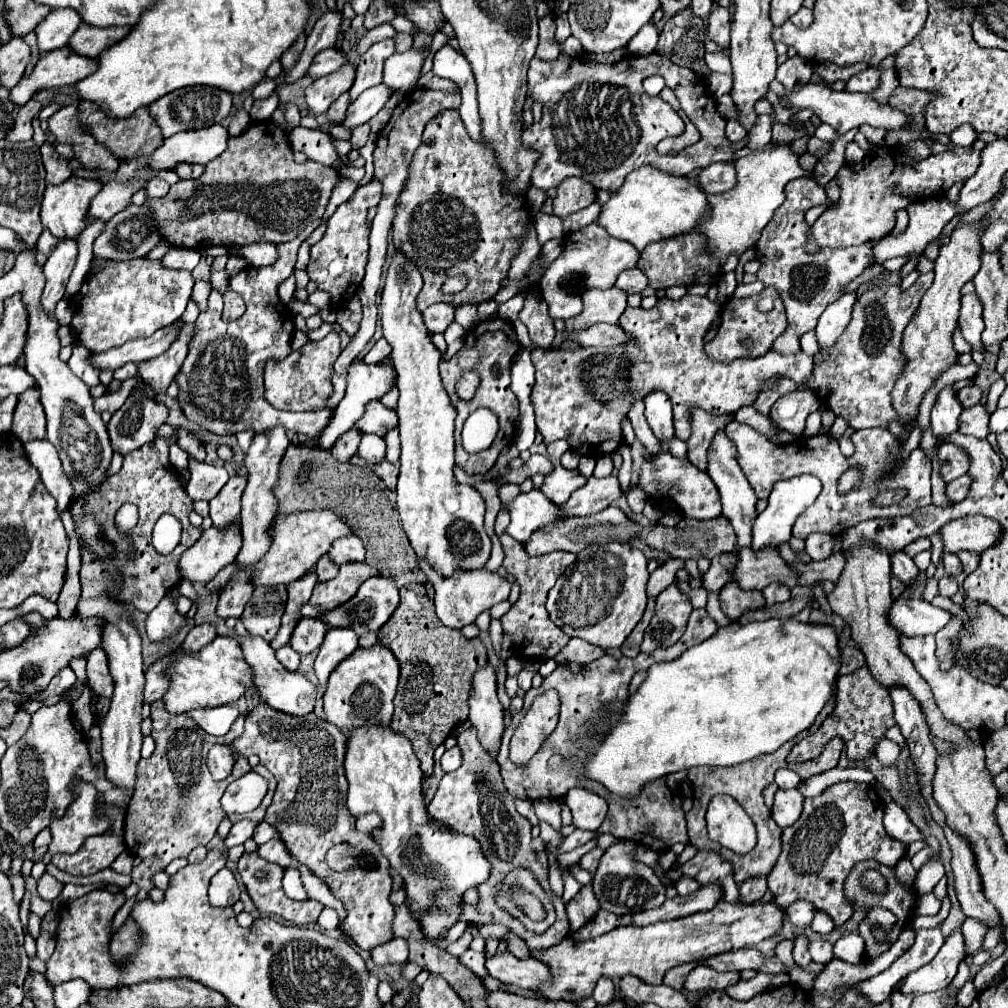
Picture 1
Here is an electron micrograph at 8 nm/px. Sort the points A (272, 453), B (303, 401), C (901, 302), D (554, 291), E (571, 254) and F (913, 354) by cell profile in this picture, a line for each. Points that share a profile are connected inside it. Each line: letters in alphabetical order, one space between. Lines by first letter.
A
B
C
D E
F

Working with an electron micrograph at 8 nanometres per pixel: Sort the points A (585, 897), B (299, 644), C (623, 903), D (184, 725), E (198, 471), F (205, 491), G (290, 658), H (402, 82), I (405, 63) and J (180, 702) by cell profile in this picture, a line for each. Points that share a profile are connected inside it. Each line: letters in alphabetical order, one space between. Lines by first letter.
A
B
C
D
E F
G
H I
J

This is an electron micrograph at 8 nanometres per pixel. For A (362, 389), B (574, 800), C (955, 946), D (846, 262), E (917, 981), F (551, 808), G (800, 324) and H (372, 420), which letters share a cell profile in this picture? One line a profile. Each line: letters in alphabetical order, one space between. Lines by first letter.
A
B
C E
D G
F
H

